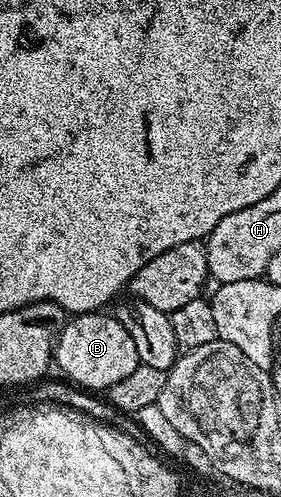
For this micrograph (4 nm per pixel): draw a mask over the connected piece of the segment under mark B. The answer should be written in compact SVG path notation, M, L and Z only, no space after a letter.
M106 311L80 312L72 315L67 323L58 329L53 353L54 363L64 372L71 384L83 390L106 390L112 388L121 378L133 374L140 364L137 346L129 338L129 330L121 326L114 314Z

